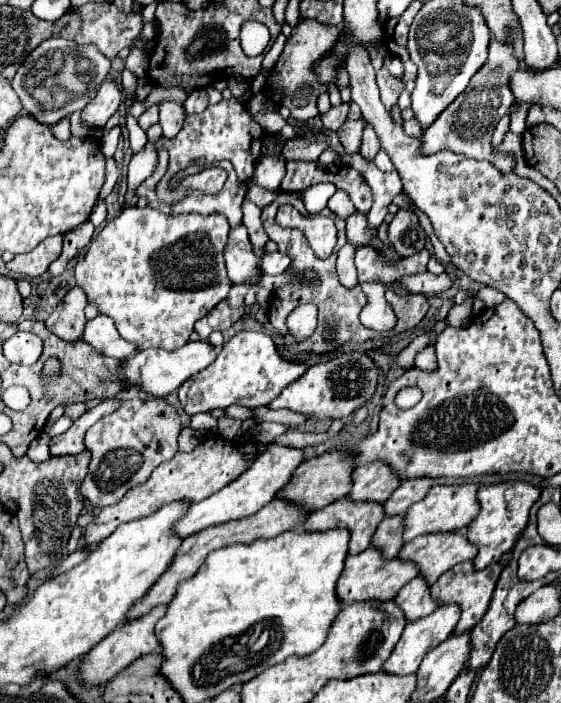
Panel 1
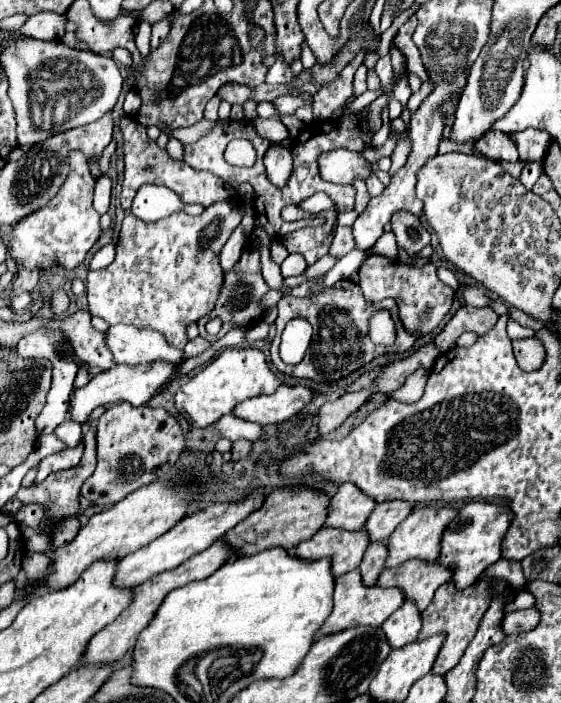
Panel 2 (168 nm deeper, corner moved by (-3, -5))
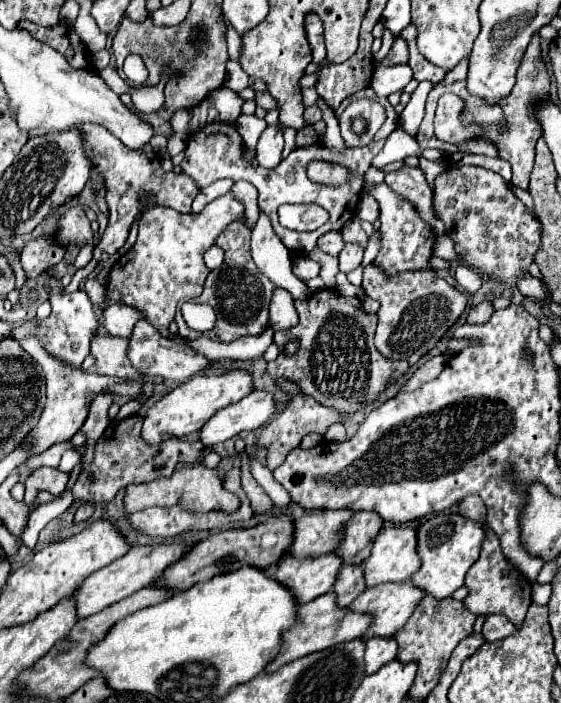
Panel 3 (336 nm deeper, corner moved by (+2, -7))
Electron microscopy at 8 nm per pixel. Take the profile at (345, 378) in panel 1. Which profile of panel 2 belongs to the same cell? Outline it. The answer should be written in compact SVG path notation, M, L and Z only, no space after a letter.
M280 385L280 389L276 389L276 393L272 395L260 395L260 397L242 401L240 405L236 405L232 413L238 419L252 421L262 427L276 425L276 423L282 423L294 417L304 405L310 403L312 397L314 393L308 387Z

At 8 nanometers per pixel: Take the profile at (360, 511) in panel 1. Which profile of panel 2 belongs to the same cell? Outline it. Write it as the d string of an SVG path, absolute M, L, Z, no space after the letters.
M322 527L308 541L296 545L292 555L300 557L302 561L318 561L324 557L330 559L332 577L336 579L358 569L368 543L368 533L364 533L364 529L350 533L344 529Z

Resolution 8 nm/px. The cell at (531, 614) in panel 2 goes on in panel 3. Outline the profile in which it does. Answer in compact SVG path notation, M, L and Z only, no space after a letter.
M489 615L487 619L485 619L485 625L483 625L483 637L487 639L487 641L501 641L501 639L505 639L505 637L511 637L511 635L515 635L519 629L507 619L507 617L503 617L503 615Z

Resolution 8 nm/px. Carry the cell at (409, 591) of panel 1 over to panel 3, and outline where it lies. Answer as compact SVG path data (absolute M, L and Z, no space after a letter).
M371 637L367 639L367 673L375 673L379 667L395 659L395 651L399 649L395 637Z

